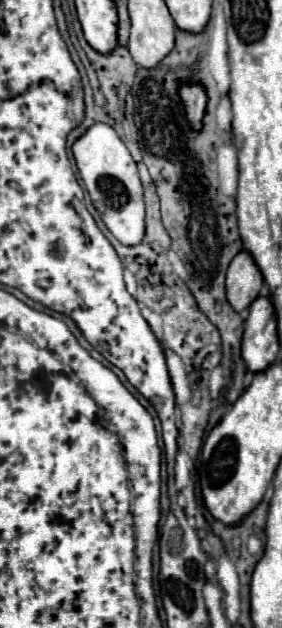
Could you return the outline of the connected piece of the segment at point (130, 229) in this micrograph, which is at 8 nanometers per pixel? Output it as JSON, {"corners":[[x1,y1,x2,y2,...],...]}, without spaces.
{"corners":[[106,123,92,125,74,145,72,145,80,177,92,197,96,211,100,213,112,235,124,245,138,245,144,239,144,189,138,177,138,169,130,151,120,141,116,131]]}

